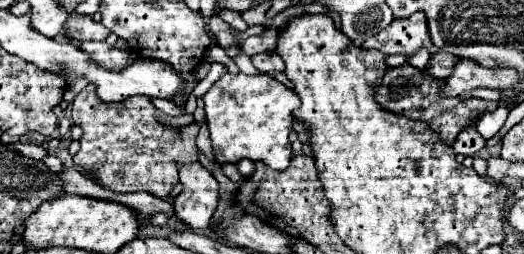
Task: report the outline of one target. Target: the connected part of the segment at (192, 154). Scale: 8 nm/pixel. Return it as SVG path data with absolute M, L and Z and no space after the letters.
M88 84L72 103L72 121L84 129L74 163L86 169L104 189L148 191L160 199L168 199L170 189L178 183L178 163L198 161L198 125L184 125L182 133L176 133L168 125L160 125L156 121L156 107L148 97L102 103L96 97L96 86Z

